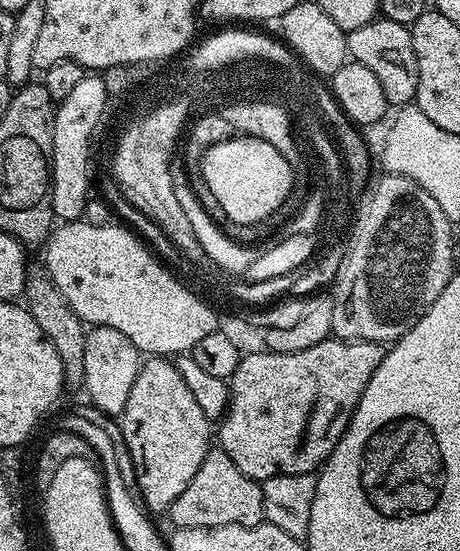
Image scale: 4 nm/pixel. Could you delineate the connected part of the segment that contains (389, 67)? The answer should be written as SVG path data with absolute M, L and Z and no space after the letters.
M378 16L371 24L363 24L363 28L348 31L347 48L352 61L363 64L363 68L371 68L371 73L379 79L379 84L383 87L383 94L387 96L390 107L400 108L416 99L419 64L415 60L410 27Z

